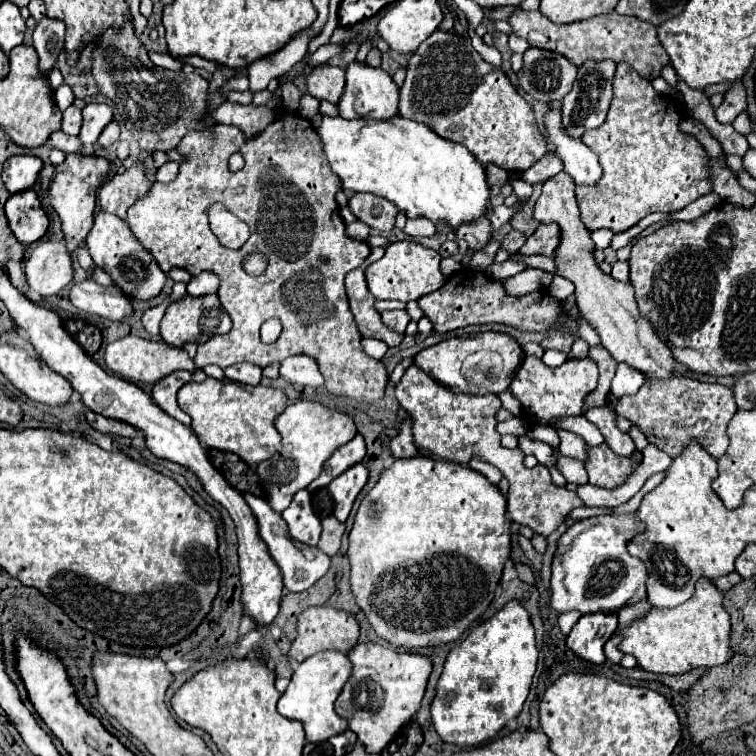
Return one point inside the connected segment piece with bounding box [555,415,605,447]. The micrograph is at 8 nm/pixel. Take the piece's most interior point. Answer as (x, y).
(580, 425)

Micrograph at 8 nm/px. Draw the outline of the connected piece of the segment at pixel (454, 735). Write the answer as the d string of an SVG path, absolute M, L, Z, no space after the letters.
M513 599L503 609L499 609L491 619L481 625L469 629L469 637L465 637L459 645L455 645L443 665L443 673L435 687L435 697L431 701L431 721L435 731L445 743L455 743L459 747L481 745L497 735L501 727L521 711L531 679L537 667L537 649L535 649L535 633L523 605Z

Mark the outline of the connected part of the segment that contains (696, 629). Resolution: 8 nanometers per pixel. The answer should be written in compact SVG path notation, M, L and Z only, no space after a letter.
M709 579L695 583L695 593L689 601L673 609L651 607L639 621L631 621L627 627L619 627L615 635L621 635L619 649L637 659L637 665L653 673L685 673L697 667L721 665L731 657L729 649L729 615L723 609L723 593Z

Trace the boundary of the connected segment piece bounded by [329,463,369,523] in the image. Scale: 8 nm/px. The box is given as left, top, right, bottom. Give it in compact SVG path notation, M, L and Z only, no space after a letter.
M357 463L355 467L347 469L343 475L339 475L335 481L331 481L329 484L329 493L333 495L333 501L335 501L333 515L341 523L345 523L355 497L359 495L359 491L367 483L367 475L369 475L367 469L361 463Z

